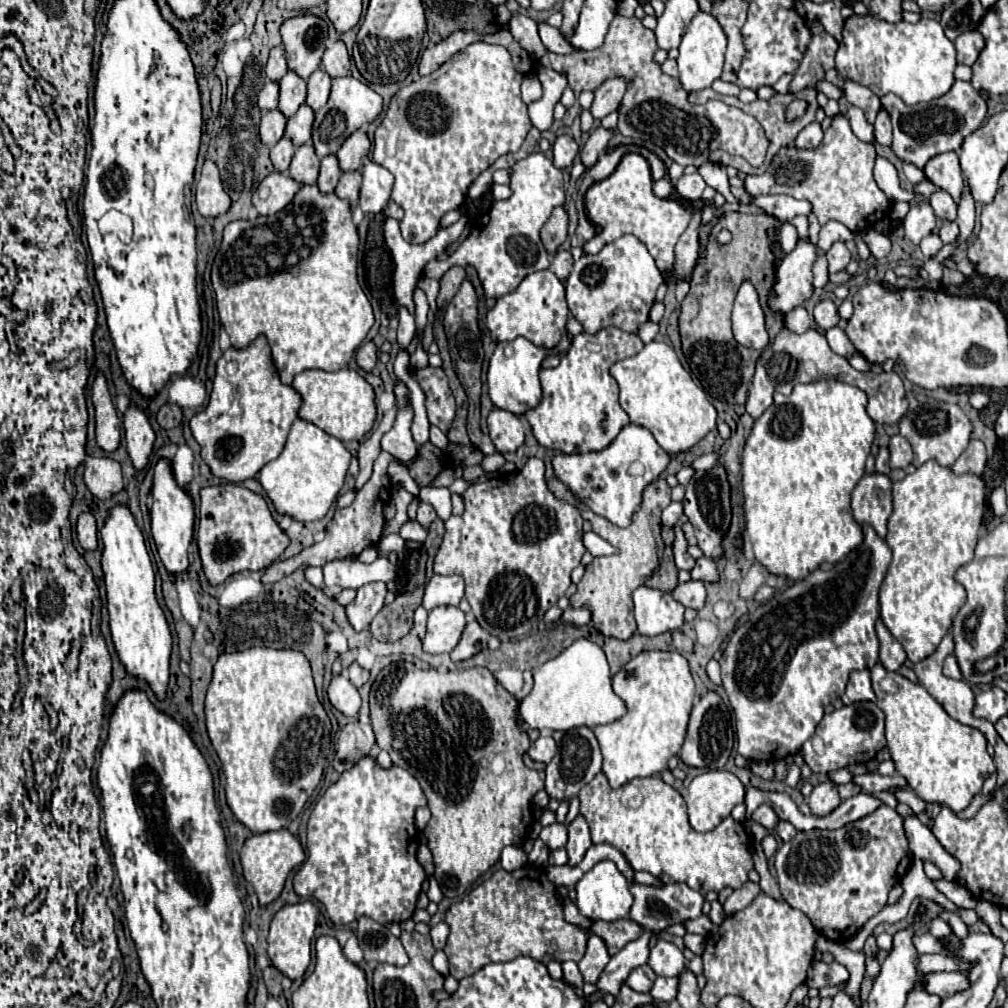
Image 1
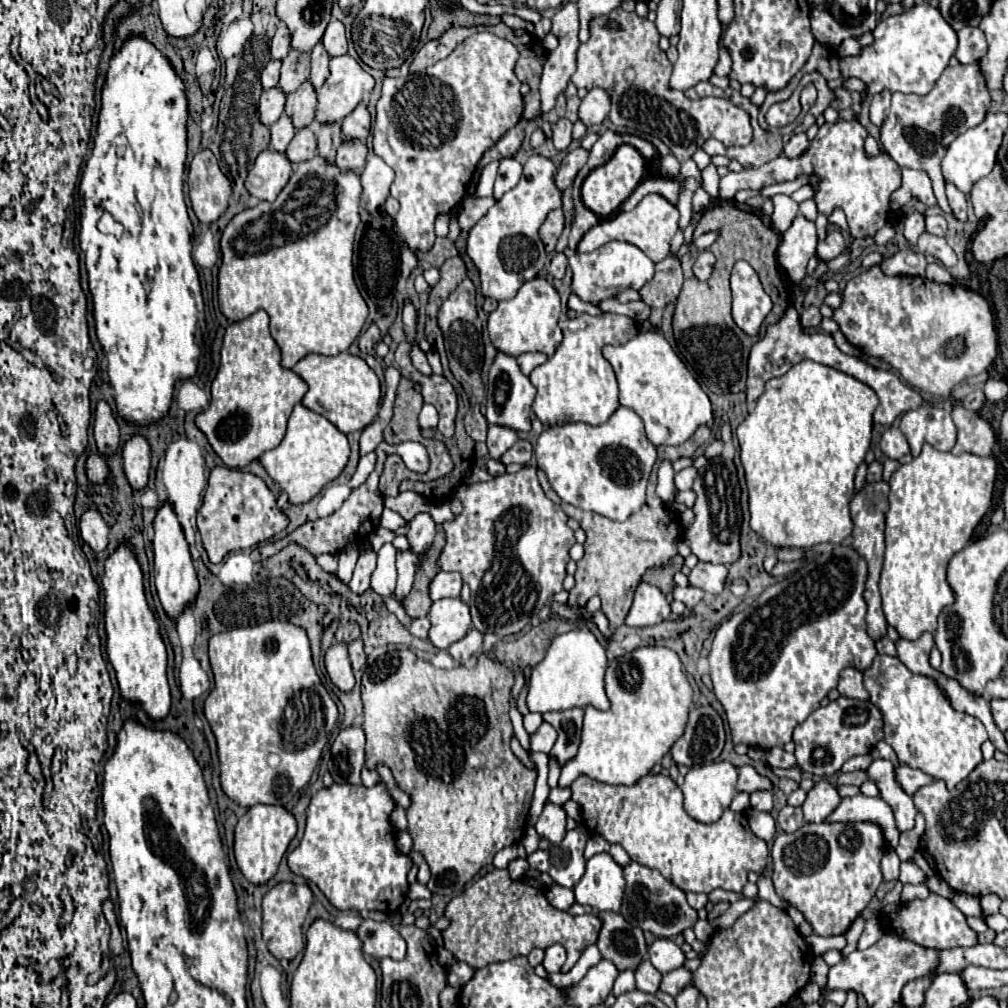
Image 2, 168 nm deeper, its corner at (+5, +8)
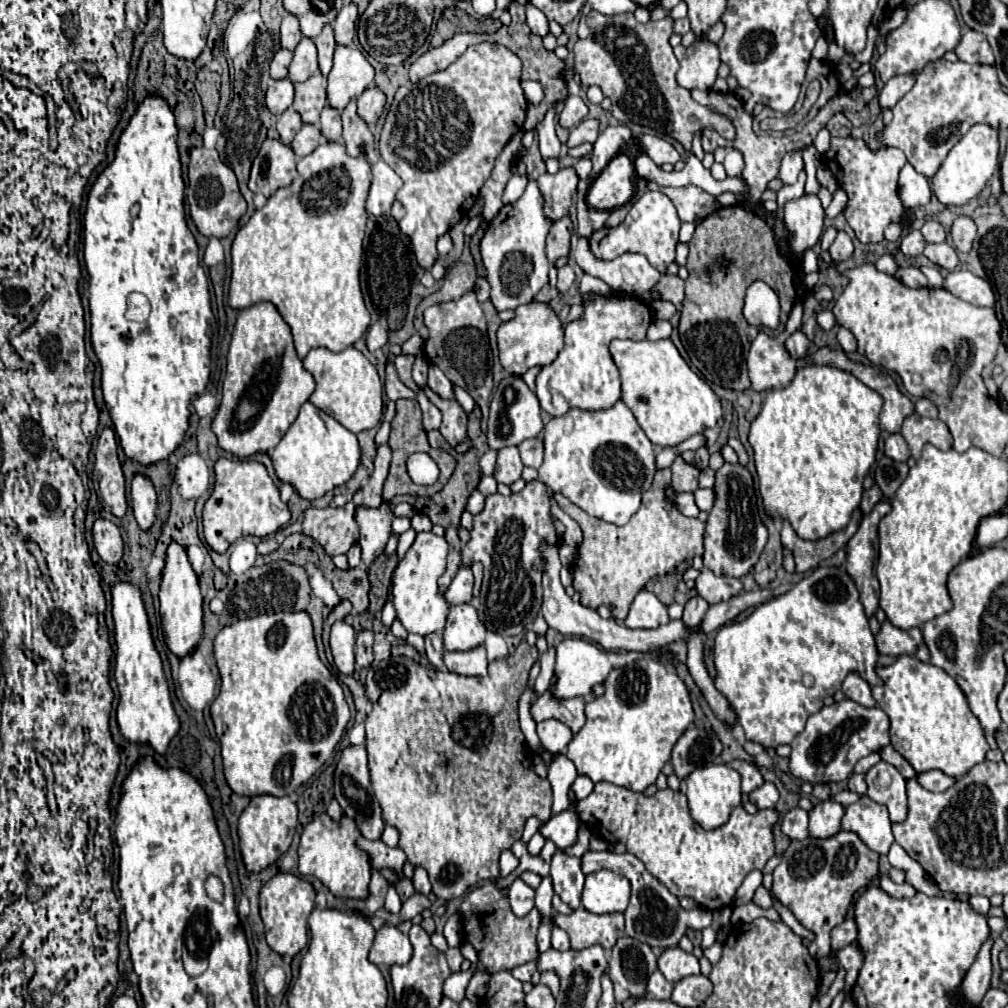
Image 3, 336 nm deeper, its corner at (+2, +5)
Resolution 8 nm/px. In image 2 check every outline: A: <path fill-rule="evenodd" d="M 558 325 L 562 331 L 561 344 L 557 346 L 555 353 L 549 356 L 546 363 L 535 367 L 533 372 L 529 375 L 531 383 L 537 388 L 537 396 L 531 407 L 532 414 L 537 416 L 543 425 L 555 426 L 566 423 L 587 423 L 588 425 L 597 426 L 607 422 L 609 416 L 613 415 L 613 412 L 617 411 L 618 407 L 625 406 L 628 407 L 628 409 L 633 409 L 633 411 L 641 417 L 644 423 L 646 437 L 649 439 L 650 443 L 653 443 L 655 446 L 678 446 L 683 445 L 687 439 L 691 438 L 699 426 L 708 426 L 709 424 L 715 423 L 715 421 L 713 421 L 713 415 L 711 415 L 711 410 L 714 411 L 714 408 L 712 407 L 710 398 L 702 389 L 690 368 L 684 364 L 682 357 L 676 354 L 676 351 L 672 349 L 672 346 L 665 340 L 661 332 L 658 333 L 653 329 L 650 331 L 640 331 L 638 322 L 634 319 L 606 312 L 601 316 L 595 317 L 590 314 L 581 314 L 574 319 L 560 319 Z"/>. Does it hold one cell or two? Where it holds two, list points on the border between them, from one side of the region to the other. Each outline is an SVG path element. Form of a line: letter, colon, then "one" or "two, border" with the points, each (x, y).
A: two, border (640, 332), (617, 345), (606, 344), (601, 350), (602, 356), (615, 375), (620, 405)

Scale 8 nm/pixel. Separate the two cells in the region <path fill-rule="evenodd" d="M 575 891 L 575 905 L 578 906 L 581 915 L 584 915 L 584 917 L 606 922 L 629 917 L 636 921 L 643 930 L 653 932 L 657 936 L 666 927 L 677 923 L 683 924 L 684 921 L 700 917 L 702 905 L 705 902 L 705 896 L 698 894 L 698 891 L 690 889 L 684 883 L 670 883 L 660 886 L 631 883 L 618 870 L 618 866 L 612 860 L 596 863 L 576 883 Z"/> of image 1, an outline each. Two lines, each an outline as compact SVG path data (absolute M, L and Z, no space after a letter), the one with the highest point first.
M612 860L600 861L576 883L575 905L578 906L581 915L590 920L612 922L627 918L634 903L634 897L629 888L631 884Z
M632 882L630 893L634 897L634 903L629 911L629 918L632 918L639 927L645 931L653 932L654 935L660 935L666 927L683 924L684 921L690 921L700 917L702 914L702 905L705 902L705 896L698 894L698 891L690 889L684 883L670 883L660 886L641 885L641 883Z

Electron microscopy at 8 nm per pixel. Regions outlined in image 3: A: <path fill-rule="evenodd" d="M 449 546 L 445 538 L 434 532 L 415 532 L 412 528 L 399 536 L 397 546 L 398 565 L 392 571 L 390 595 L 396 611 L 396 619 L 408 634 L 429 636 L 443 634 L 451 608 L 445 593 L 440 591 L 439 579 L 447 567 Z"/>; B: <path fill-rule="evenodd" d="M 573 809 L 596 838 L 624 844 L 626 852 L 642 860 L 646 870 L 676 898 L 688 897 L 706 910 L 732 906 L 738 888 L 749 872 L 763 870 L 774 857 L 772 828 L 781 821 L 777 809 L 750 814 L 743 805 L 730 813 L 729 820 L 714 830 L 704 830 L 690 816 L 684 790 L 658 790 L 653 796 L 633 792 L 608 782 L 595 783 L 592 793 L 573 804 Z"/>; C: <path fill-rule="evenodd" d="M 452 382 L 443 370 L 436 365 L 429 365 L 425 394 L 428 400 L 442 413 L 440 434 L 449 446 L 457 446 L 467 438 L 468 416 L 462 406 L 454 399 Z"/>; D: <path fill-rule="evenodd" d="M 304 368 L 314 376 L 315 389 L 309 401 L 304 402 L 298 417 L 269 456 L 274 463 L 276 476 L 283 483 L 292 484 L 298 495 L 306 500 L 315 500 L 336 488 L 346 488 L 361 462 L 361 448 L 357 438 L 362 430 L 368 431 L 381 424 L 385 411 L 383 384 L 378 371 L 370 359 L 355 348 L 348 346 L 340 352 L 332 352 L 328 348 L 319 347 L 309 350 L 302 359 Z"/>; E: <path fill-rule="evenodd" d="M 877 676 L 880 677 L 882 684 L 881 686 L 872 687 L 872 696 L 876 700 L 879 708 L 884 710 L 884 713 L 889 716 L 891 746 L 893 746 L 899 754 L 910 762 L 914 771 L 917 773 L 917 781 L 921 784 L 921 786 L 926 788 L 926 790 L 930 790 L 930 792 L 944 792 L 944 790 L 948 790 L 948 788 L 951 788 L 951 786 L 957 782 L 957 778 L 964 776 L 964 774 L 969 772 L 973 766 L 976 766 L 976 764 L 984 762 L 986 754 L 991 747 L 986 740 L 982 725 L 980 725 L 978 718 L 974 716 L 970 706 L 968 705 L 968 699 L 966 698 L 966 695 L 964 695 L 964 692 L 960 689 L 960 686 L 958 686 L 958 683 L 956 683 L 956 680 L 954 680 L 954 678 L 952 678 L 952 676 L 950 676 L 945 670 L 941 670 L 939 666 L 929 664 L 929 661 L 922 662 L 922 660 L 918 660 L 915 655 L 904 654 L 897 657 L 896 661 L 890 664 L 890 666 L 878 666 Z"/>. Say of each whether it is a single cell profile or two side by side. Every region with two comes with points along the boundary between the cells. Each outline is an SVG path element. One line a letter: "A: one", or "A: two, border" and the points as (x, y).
A: two, border (417, 533), (409, 547), (399, 561)
B: one
C: two, border (426, 386), (441, 397), (453, 399)
D: two, border (309, 401), (331, 415), (356, 435)
E: two, border (917, 775), (929, 769), (940, 769), (947, 775), (956, 778)

